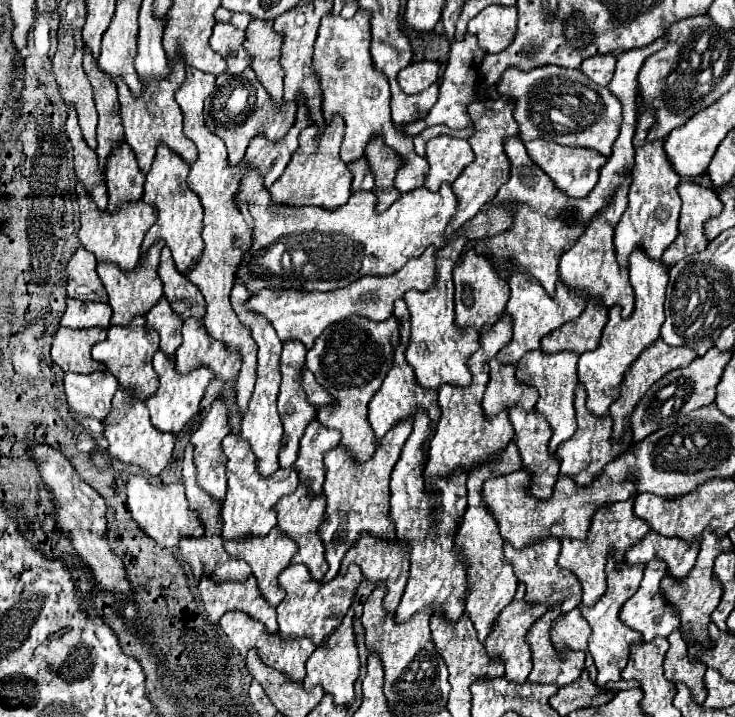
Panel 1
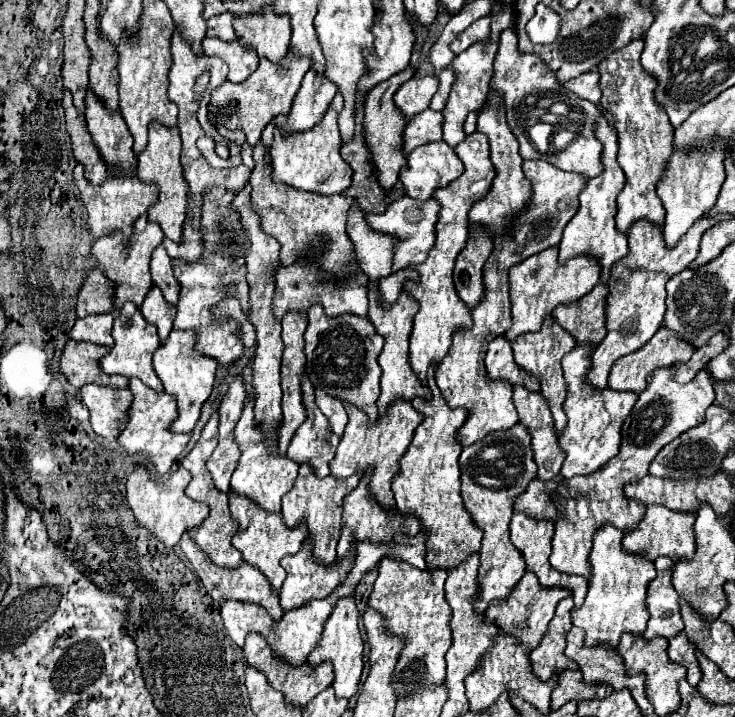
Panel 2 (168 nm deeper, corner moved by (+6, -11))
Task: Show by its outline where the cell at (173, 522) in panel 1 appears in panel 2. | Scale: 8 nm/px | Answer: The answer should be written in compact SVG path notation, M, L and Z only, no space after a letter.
M136 466L134 472L126 480L126 490L128 490L126 500L128 500L128 506L132 508L138 524L142 524L150 532L154 532L166 546L176 546L180 542L180 536L184 530L200 526L200 522L208 516L208 508L204 508L204 504L196 504L194 500L188 500L188 496L184 494L190 478L192 476L188 470L178 468L166 480L158 482L158 480L152 480L150 472L144 466Z

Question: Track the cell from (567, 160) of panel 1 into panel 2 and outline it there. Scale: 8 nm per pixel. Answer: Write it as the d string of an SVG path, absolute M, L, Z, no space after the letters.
M524 160L522 170L532 184L532 200L528 202L526 212L522 212L520 216L516 216L516 220L512 220L512 232L506 232L504 236L498 236L494 240L494 250L484 264L486 292L480 304L472 308L474 324L472 328L460 328L460 332L452 338L452 348L448 356L444 356L444 360L440 362L440 368L436 370L436 382L446 402L452 408L466 406L470 410L466 424L458 432L458 440L462 442L464 448L482 440L492 430L508 430L518 422L518 412L512 400L512 386L508 382L488 380L488 374L484 368L488 342L504 334L512 324L510 296L508 296L508 270L514 264L526 260L528 256L538 254L560 242L562 230L578 212L578 194L586 184L584 176L564 172L542 160Z

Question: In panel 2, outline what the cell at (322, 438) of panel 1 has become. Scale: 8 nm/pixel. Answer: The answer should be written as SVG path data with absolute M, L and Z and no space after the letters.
M302 374L302 392L304 392L304 408L306 420L300 424L298 432L292 436L286 456L296 462L308 462L320 478L328 476L328 464L336 456L338 436L328 428L328 418L320 412L314 402L314 386L306 374Z

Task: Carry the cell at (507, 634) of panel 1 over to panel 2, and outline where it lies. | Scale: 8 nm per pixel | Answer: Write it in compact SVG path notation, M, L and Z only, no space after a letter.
M526 572L522 576L522 580L512 588L512 604L510 604L510 598L502 600L500 604L492 604L492 608L488 608L486 616L492 618L496 622L496 626L512 632L522 644L526 644L534 650L540 644L544 632L548 630L548 622L554 616L556 604L562 598L568 598L570 594L572 592L568 592L568 588L540 588L540 582L536 580L536 576L532 576L532 572Z

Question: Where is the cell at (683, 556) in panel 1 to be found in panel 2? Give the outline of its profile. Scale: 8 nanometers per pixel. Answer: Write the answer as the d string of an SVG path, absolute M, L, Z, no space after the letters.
M650 504L646 506L644 520L640 520L640 524L636 526L636 532L628 532L622 540L622 546L628 552L644 554L648 560L656 560L658 556L668 556L674 562L682 558L690 560L694 554L694 528L692 528L694 518L696 518L696 512L676 512L664 506Z

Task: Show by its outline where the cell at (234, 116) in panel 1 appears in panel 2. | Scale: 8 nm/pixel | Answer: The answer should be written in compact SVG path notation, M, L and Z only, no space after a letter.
M284 56L280 62L270 62L268 58L260 58L258 68L240 84L226 80L220 88L214 90L210 100L210 120L214 122L214 114L218 114L220 122L230 130L244 130L248 142L254 146L260 140L262 130L276 114L288 114L292 106L292 98L300 88L304 74L310 70L308 56Z

